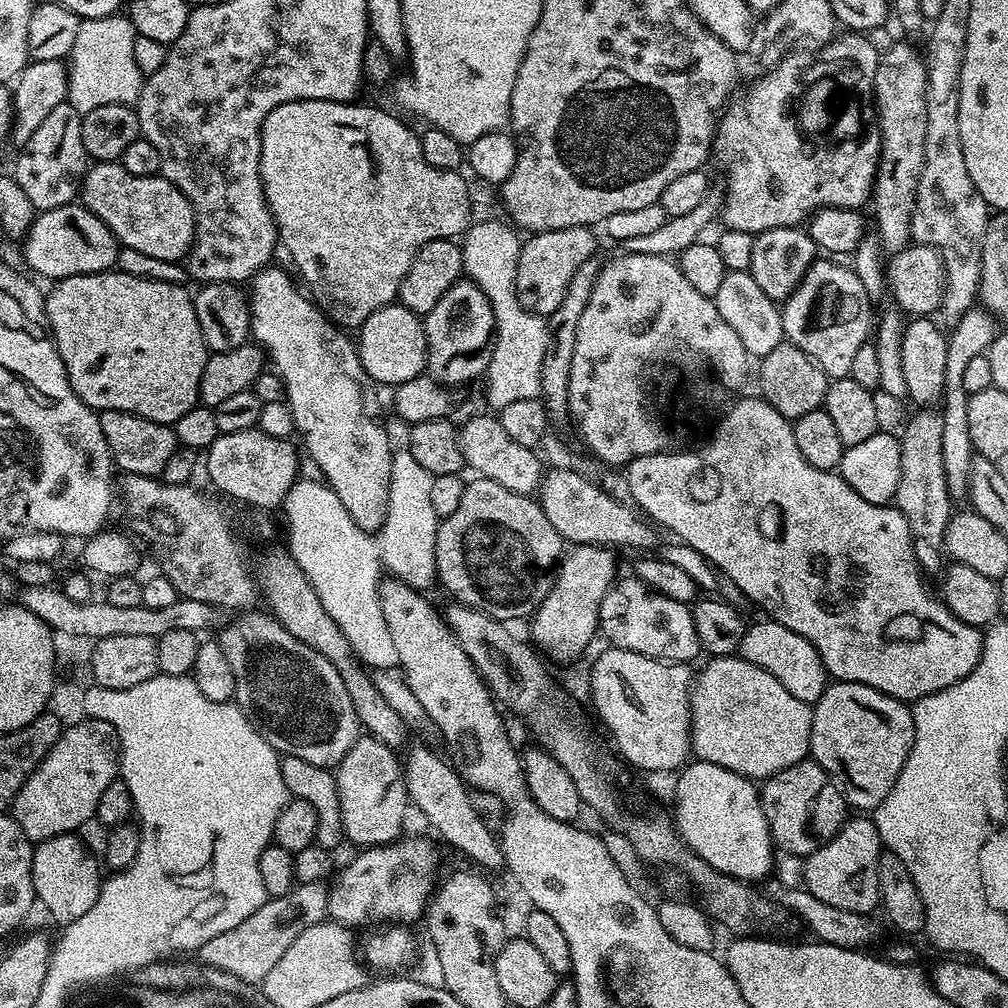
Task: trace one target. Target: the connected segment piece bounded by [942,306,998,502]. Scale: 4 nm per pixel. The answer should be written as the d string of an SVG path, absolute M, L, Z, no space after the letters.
M974 306L947 333L946 382L942 397L942 466L946 466L946 486L953 501L963 501L968 495L968 479L972 473L974 449L970 442L970 422L966 422L968 392L962 386L962 370L974 358L985 355L990 342L998 335L998 325L992 315L979 306Z

